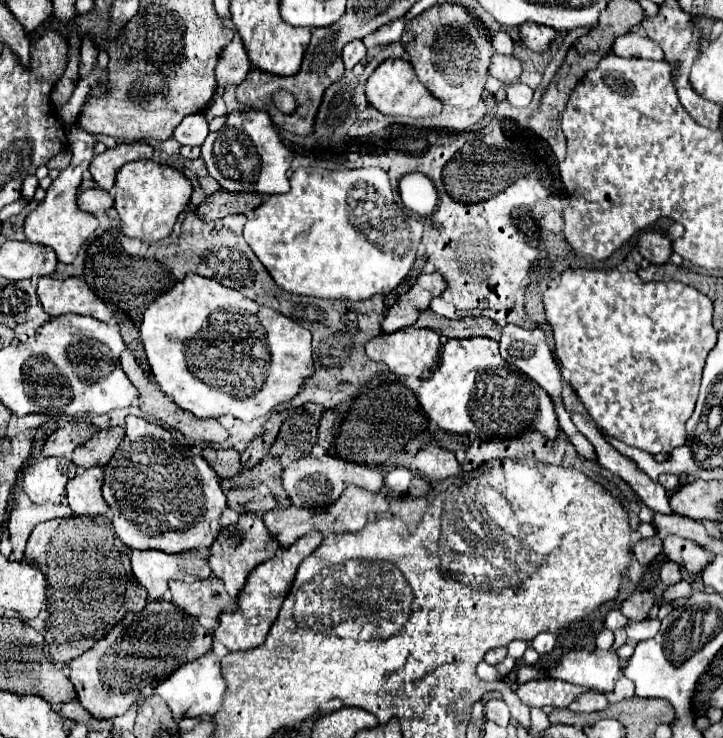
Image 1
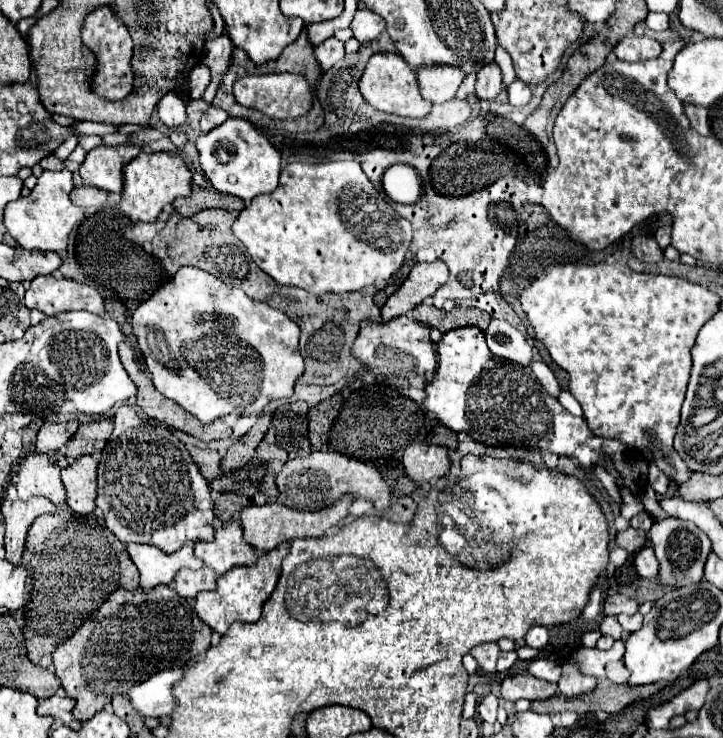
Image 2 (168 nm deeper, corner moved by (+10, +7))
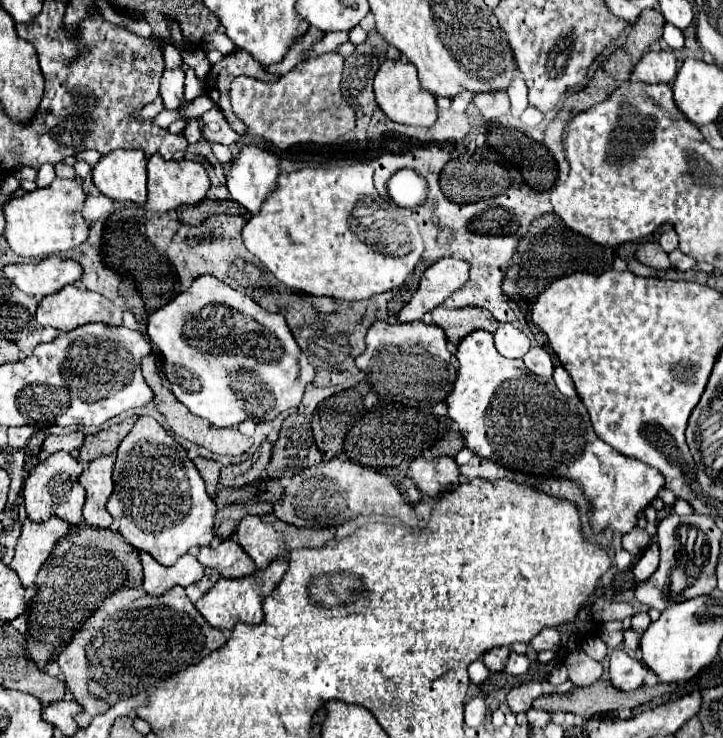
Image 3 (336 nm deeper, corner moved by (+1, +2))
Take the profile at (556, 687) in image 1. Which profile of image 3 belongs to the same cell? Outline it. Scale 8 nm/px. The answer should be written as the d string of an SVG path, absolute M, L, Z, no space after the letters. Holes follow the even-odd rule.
M529 682L521 684L509 690L507 694L507 706L511 712L527 712L531 708L531 702L537 700L539 696L551 696L551 694L563 694L571 690L571 682L565 682L561 686L551 686L549 682Z

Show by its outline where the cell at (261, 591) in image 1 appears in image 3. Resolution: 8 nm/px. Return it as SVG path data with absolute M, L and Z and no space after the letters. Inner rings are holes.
M279 556L275 558L269 568L265 570L257 570L253 572L251 576L245 576L245 578L237 578L237 580L225 580L225 578L219 578L215 582L215 586L205 592L199 602L195 604L199 608L199 612L203 614L203 618L219 628L219 630L233 630L237 624L259 624L263 622L263 608L259 608L263 604L263 600L277 588L279 580L283 578L283 574L287 572L289 564L287 564L287 558Z

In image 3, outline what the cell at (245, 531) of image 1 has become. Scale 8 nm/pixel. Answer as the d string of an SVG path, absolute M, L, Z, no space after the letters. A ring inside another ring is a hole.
M233 538L223 540L217 548L211 548L211 546L201 548L197 560L203 566L215 568L223 578L243 578L257 570L255 562Z

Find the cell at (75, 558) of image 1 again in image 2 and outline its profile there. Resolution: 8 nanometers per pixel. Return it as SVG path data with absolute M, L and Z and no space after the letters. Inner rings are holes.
M62 509L38 517L28 531L20 565L30 573L32 581L24 625L24 641L32 663L54 653L114 589L138 589L138 569L130 561L126 545L106 529L102 517L96 513L84 517Z

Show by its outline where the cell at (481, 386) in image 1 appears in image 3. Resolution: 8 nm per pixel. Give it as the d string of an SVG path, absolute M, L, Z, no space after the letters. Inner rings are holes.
M475 330L467 334L467 338L459 342L455 358L459 362L459 368L453 390L447 396L447 414L453 422L457 422L459 434L465 438L467 448L473 448L481 458L489 458L505 468L531 474L537 472L539 476L565 476L575 480L581 486L585 498L595 506L591 516L595 532L613 528L615 532L627 534L635 526L637 514L643 512L657 498L657 492L665 486L663 474L659 474L659 470L647 466L645 462L639 462L637 458L619 454L603 440L599 440L599 436L591 428L583 402L579 398L563 396L557 390L553 378L539 378L537 374L531 374L531 370L527 370L521 360L503 358L493 346L491 332Z

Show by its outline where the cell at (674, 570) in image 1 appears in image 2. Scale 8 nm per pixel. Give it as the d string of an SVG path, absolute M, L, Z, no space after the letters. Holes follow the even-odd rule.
M646 545L642 551L636 553L634 567L636 567L636 573L644 579L652 579L658 573L658 561L656 561L654 549L650 545Z

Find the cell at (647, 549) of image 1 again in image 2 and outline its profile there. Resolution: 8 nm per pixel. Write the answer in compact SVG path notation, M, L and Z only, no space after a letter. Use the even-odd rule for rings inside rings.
M628 527L626 531L616 533L616 545L624 547L628 553L636 553L646 545L646 533L642 529Z

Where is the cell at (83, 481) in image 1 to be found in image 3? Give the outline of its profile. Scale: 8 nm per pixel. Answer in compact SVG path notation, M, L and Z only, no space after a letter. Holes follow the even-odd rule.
M101 456L89 462L89 468L85 468L83 474L79 476L79 484L87 492L83 518L89 526L109 528L113 522L111 514L105 508L113 490L113 480L111 480L113 464L115 464L115 456Z

